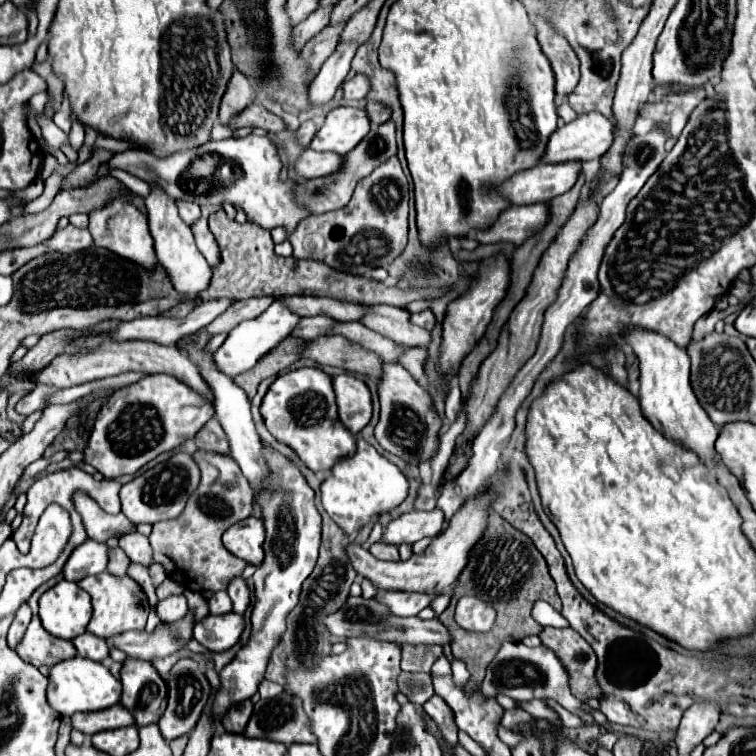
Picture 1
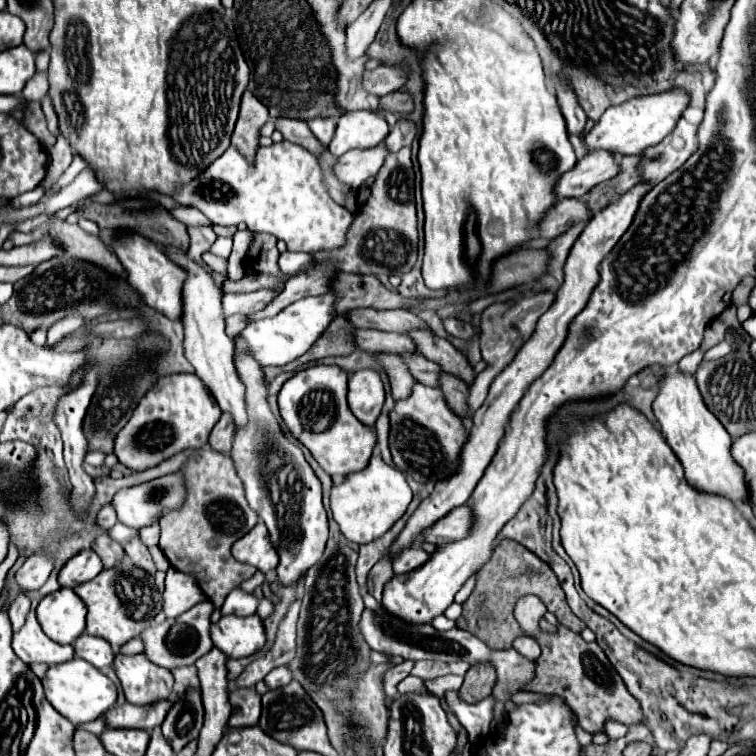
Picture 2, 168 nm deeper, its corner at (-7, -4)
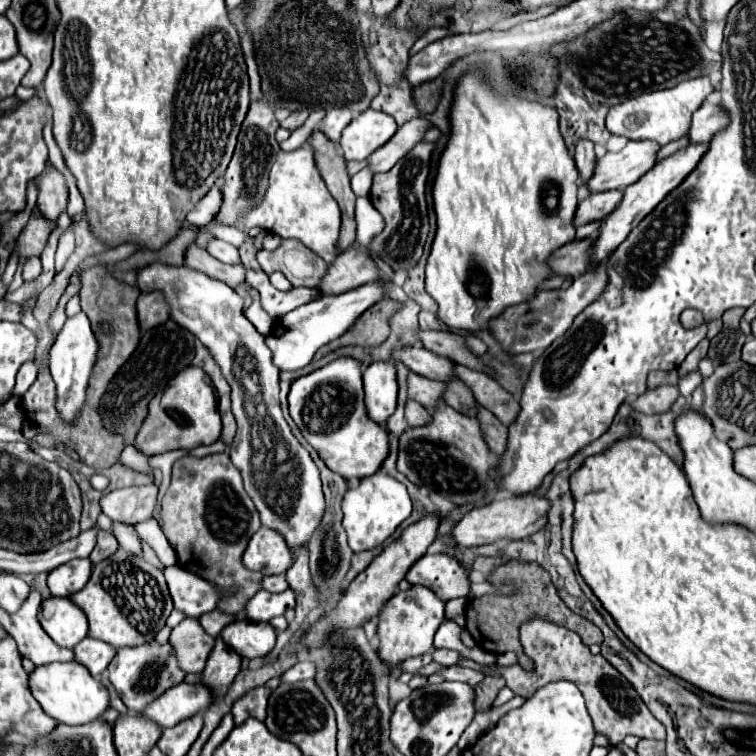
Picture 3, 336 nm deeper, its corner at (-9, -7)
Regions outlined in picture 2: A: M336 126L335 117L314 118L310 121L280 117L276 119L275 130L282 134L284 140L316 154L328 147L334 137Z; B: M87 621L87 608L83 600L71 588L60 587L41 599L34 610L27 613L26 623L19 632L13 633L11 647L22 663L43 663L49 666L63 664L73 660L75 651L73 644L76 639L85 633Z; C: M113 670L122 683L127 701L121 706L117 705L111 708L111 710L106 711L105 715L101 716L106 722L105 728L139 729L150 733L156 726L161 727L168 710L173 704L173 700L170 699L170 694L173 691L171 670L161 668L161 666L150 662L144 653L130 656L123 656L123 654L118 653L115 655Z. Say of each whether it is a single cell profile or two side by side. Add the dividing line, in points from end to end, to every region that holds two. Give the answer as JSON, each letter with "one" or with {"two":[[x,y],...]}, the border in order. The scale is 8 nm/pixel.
{"A":{"two":[[307,121],[307,127],[325,148]]},"B":{"two":[[35,611],[39,626],[49,637],[59,643],[72,645]]},"C":{"two":[[169,699],[162,699],[145,705],[127,702]]}}

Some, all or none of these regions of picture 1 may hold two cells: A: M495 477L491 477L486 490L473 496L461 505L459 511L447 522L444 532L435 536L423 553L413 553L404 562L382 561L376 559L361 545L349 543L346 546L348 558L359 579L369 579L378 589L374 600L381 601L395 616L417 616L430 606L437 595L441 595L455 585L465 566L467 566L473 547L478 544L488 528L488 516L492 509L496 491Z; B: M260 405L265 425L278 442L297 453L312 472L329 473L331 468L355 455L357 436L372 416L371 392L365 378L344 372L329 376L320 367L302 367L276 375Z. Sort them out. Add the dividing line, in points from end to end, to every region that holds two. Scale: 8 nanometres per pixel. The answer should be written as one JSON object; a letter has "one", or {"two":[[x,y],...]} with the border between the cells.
{"A":{"two":[[378,589],[415,591],[422,594],[436,595]]},"B":{"two":[[332,377],[331,383],[335,394],[338,417],[356,436]]}}

